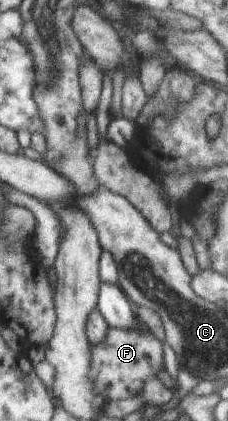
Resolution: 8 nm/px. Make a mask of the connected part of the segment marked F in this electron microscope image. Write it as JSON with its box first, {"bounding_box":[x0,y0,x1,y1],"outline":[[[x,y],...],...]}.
{"bounding_box":[93,325,164,401],"outline":[[[142,325],[138,331],[109,328],[105,340],[94,345],[93,369],[97,372],[98,393],[101,393],[106,401],[133,399],[146,378],[152,378],[156,372],[164,369],[162,344]]]}

